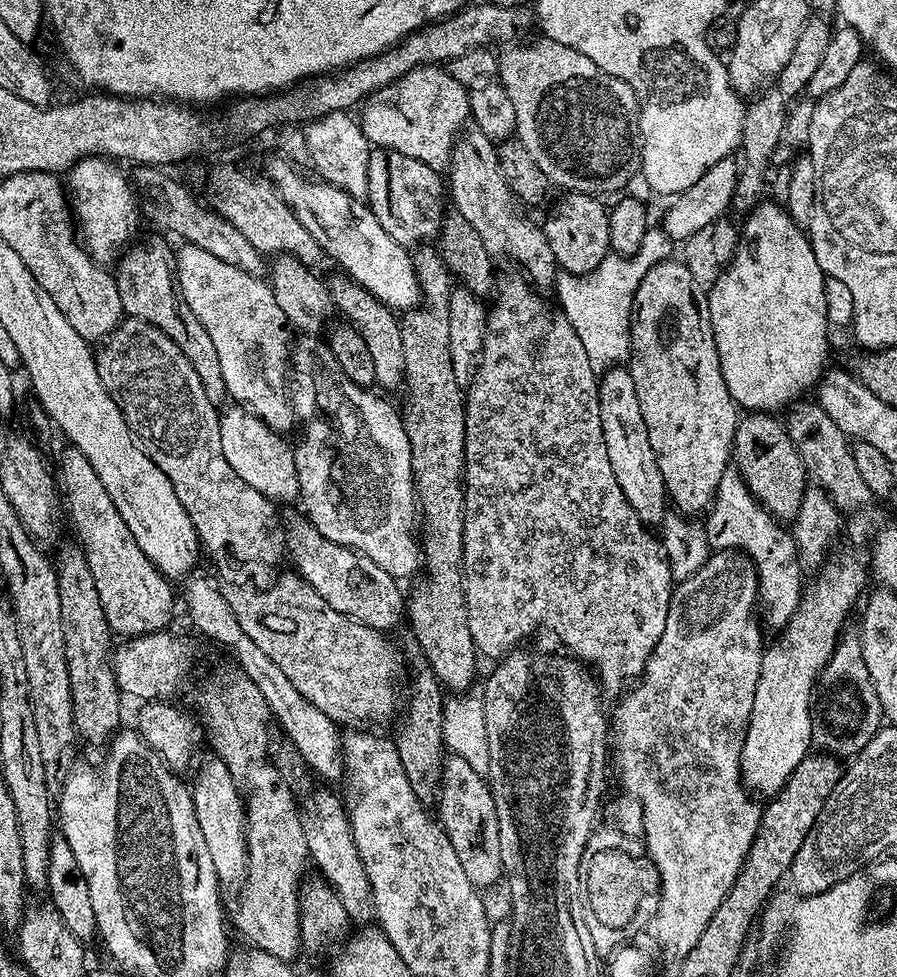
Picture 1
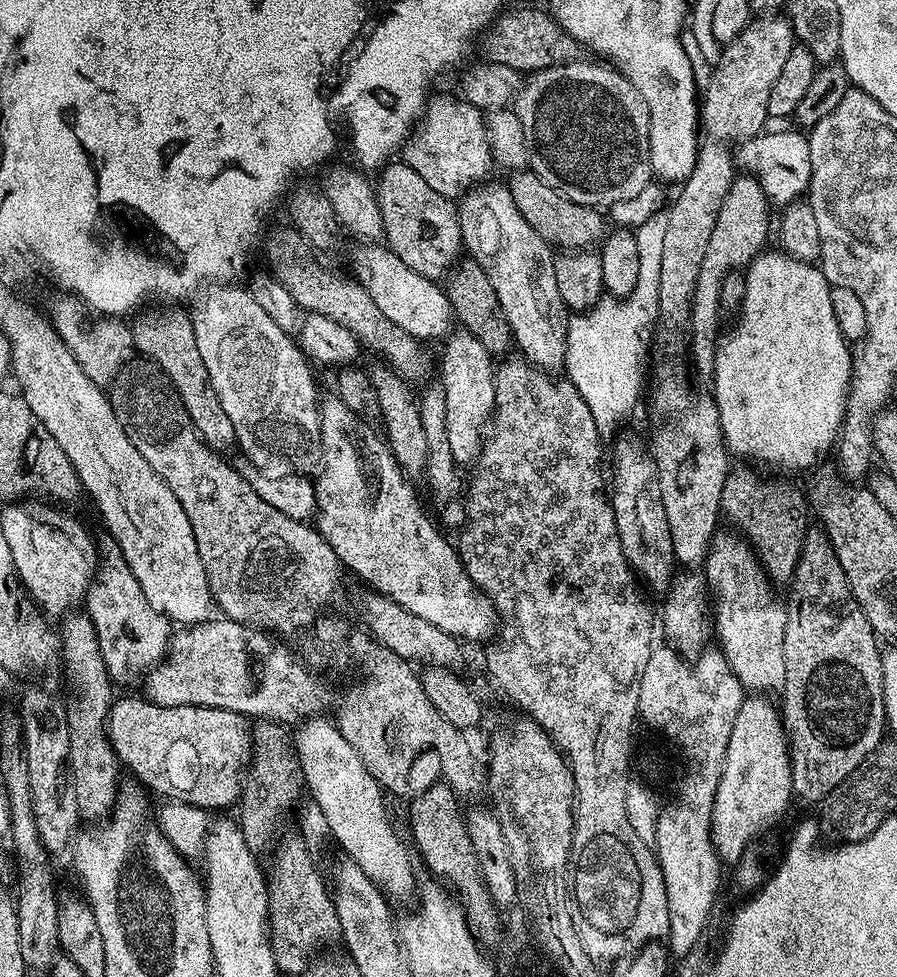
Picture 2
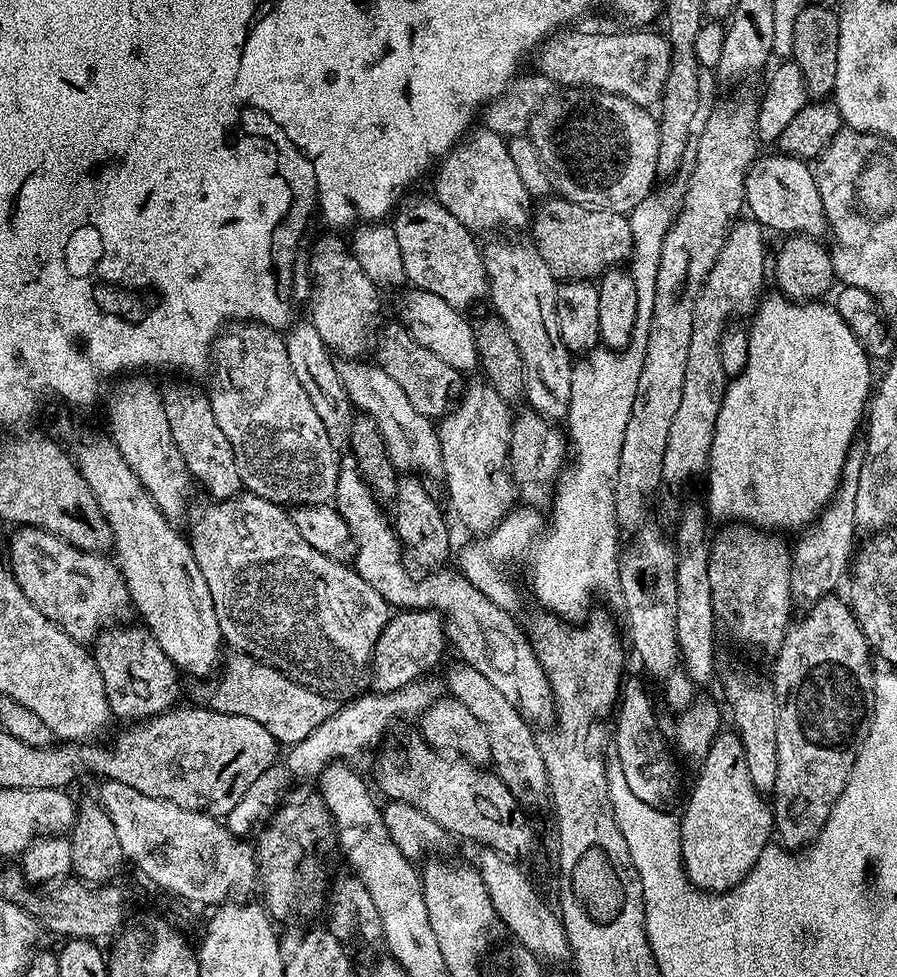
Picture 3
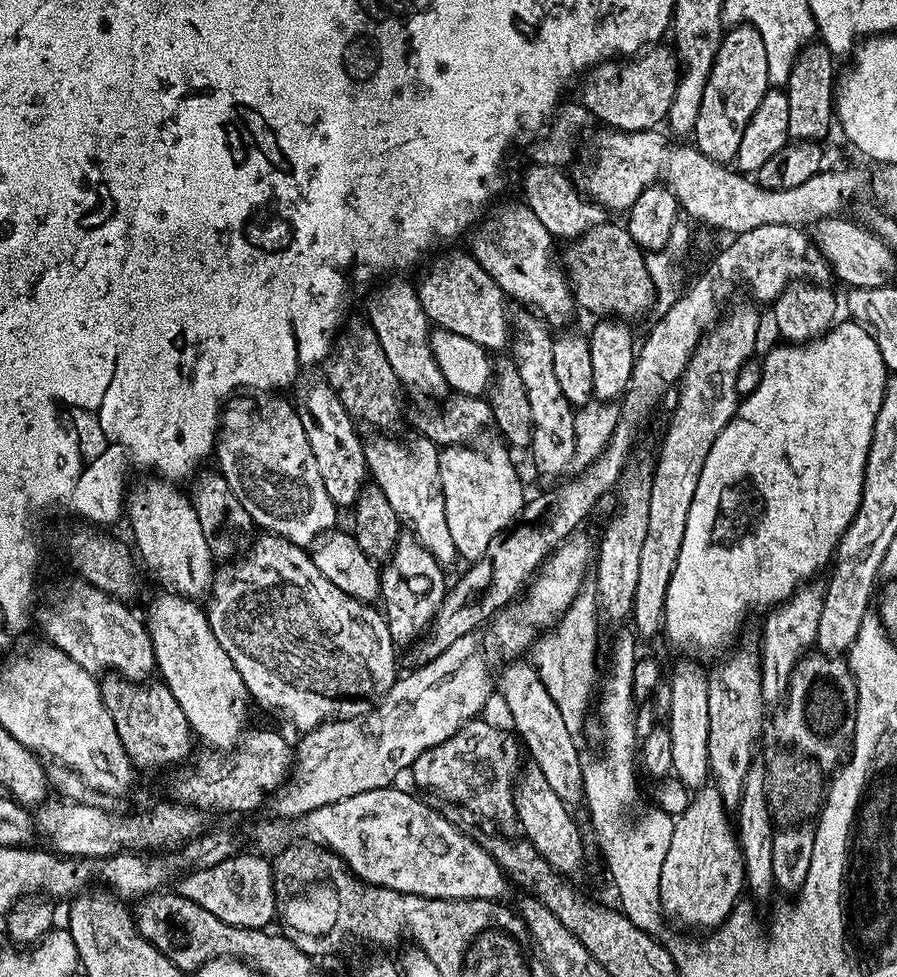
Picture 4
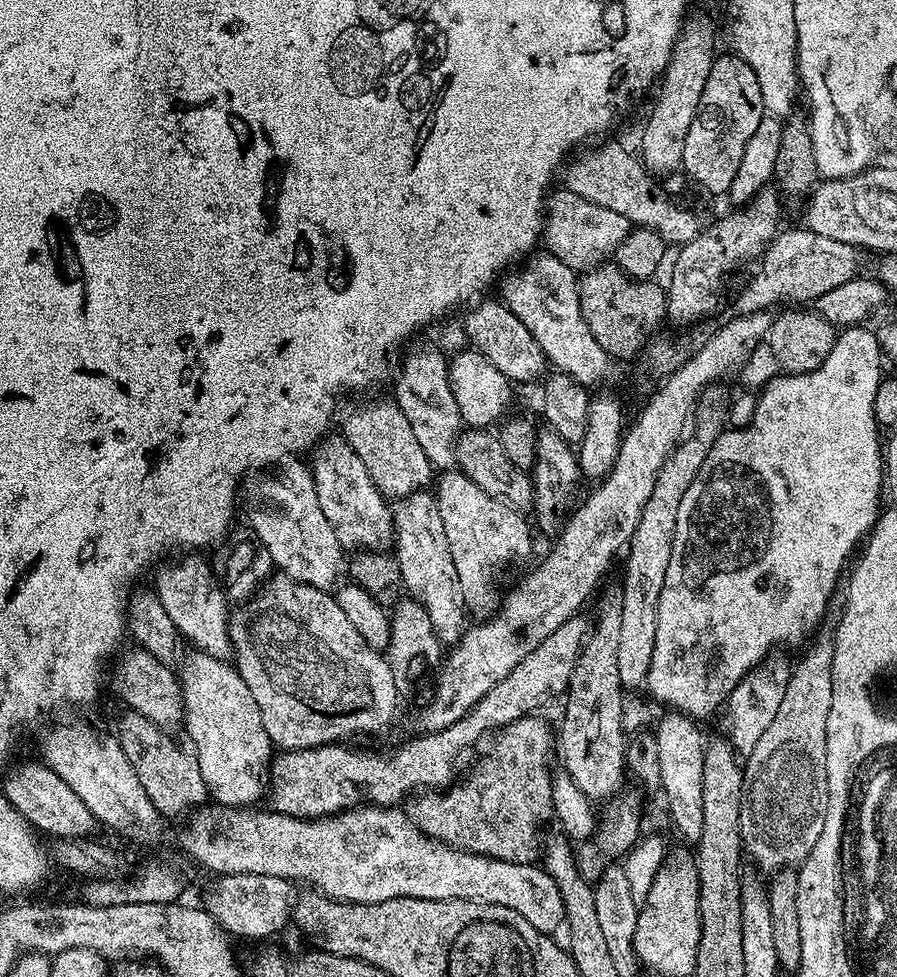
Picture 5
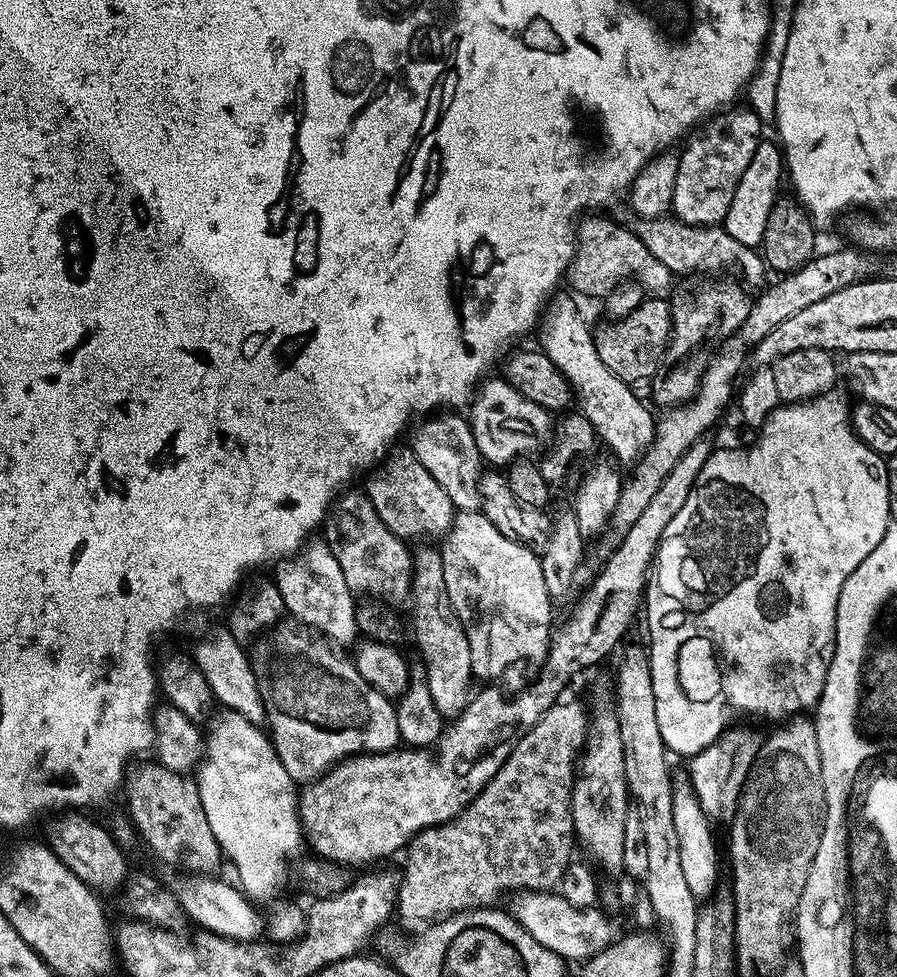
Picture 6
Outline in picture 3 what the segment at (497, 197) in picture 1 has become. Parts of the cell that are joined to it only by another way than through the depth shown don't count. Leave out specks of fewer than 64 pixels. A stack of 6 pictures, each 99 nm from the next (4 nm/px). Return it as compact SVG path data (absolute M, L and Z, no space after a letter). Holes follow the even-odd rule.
M496 240L493 244L485 243L482 251L490 301L496 307L495 315L510 330L525 366L523 395L528 398L527 405L549 422L563 421L568 414L574 356L562 342L562 334L558 330L557 278L550 274L550 266L542 262L531 243L503 244Z

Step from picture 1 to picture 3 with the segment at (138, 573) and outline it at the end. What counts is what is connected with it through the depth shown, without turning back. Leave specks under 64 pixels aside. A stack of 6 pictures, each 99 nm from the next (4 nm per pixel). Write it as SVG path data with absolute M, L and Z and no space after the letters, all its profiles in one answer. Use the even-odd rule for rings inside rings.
M128 626L105 628L94 641L94 655L102 674L102 686L106 686L109 713L115 719L117 716L120 720L128 720L124 722L139 722L160 716L179 701L176 699L180 696L181 677L147 627L124 627Z

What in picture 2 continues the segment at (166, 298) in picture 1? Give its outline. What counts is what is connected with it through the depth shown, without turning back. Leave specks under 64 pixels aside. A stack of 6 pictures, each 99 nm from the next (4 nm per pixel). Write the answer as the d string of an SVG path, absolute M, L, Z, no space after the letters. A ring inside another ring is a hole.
M144 310L131 323L132 342L137 353L140 352L148 360L157 364L159 371L168 377L172 391L182 402L186 414L190 414L196 432L203 438L212 451L228 454L231 448L237 447L234 425L226 418L226 410L222 410L222 402L218 402L218 394L208 385L206 362L202 362L202 354L198 351L198 338L194 338L192 320L189 317L175 316L175 311L148 312Z

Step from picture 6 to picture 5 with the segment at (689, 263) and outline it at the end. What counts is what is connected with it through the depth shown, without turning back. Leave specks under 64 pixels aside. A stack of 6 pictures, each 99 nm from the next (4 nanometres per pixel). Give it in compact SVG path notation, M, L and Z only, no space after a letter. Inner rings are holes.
M604 144L601 148L592 148L589 152L583 152L576 154L581 156L573 155L567 161L562 172L563 187L574 194L582 194L582 198L606 210L614 210L617 214L622 214L622 218L626 218L634 226L651 229L659 234L668 246L679 246L699 234L702 221L690 209L679 208L652 181L655 179L649 175L643 163L635 155L632 157L622 145Z

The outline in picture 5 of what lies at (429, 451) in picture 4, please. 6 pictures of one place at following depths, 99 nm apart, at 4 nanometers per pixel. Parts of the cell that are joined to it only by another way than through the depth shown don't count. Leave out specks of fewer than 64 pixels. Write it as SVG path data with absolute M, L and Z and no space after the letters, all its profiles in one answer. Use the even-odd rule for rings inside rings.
M428 492L416 493L395 501L391 509L394 555L399 562L403 585L430 615L431 625L434 626L440 642L446 646L454 646L467 629L468 615L462 584L458 579L453 555L450 554L446 528L435 497Z

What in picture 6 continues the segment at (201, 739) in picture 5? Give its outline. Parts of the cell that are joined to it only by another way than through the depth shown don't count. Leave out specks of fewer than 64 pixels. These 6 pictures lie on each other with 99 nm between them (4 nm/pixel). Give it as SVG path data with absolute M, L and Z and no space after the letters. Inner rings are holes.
M220 710L214 716L207 721L204 759L200 761L194 776L198 794L202 798L202 810L206 810L206 822L210 822L210 831L221 853L227 863L229 860L236 867L235 879L240 891L253 902L272 900L288 880L288 863L306 844L304 828L300 825L298 784L290 778L290 774L286 774L286 766L282 766L275 746L261 725L229 710Z

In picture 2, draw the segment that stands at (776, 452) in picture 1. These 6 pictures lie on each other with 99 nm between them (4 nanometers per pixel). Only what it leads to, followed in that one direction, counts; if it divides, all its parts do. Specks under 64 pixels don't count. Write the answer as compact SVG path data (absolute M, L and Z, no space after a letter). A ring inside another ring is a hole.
M752 466L733 467L728 473L724 489L722 490L722 502L720 510L725 521L729 520L733 524L731 527L737 533L743 534L748 543L756 549L757 557L764 569L768 573L768 579L773 582L791 581L794 570L798 566L798 558L802 554L804 539L808 537L810 525L808 525L808 512L810 516L810 500L804 496L792 484L787 484L784 480L763 480L757 469Z

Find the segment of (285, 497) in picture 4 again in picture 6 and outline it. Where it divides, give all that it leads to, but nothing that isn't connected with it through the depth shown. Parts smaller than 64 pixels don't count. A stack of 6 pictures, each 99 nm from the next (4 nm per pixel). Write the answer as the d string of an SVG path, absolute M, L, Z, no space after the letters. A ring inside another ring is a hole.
M309 539L299 552L279 561L277 568L280 569L276 572L274 586L282 594L287 613L294 615L291 617L301 625L315 630L321 637L337 645L351 645L358 636L355 622L357 601L354 593L346 586L338 558L334 558L330 546L323 539L316 539Z

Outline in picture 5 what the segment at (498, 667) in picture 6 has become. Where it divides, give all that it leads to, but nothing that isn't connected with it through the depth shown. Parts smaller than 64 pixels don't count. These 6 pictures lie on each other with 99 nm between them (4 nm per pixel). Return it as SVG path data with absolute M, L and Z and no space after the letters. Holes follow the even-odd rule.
M448 470L434 488L437 508L453 555L458 579L462 584L467 615L483 622L496 615L502 604L502 594L492 583L507 566L508 560L524 560L532 552L532 532L521 513L511 504L486 494L459 470Z

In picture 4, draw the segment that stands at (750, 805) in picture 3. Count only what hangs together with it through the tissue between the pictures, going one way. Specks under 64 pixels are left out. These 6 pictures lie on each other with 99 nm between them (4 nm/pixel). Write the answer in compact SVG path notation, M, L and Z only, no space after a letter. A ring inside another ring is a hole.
M705 786L695 793L689 799L688 805L686 806L683 813L675 817L675 824L673 826L673 833L670 839L670 846L666 853L666 858L662 862L662 874L660 875L660 910L665 917L668 916L672 920L677 920L680 924L685 924L688 928L708 928L704 930L715 930L720 927L721 924L727 920L728 916L732 912L733 908L736 907L738 901L741 899L740 891L745 891L746 888L746 877L744 874L744 855L740 849L740 841L737 833L732 832L728 829L728 816L729 813L724 807L720 795L716 793L715 787Z

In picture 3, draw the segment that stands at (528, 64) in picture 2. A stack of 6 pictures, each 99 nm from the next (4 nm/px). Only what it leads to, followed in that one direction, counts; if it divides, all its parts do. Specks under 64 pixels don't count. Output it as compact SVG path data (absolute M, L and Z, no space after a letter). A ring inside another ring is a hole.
M566 28L541 45L536 59L539 73L556 81L562 88L588 86L591 90L626 97L640 107L653 107L661 101L671 68L672 46L665 35L646 28L628 30L622 34L582 32Z

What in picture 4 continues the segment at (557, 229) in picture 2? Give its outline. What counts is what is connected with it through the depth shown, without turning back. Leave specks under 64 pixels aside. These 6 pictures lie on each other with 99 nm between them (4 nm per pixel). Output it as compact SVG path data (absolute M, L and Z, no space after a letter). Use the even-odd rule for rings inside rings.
M605 222L594 226L565 248L568 249L564 252L562 267L577 309L585 308L596 318L619 318L632 322L635 316L653 307L656 290L647 272L646 252L636 244L623 223Z

